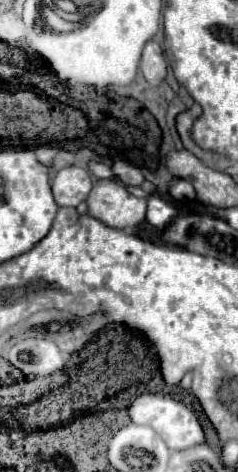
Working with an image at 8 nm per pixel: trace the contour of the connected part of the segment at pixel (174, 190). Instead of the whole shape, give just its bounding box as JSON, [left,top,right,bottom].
[168,179,196,201]

